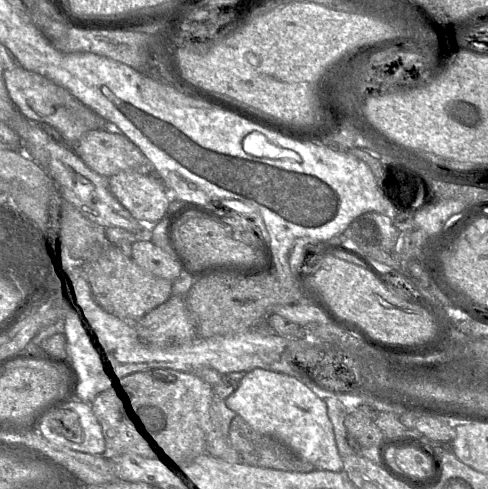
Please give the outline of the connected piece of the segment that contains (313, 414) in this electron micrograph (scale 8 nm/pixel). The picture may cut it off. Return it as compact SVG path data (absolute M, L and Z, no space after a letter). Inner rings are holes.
M253 369L225 403L255 430L281 441L317 469L343 471L343 457L336 445L325 401L296 377L267 369Z

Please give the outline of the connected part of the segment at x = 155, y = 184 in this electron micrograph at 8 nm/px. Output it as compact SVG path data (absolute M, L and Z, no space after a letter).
M123 171L109 177L109 184L113 195L137 220L158 223L173 212L168 213L167 188L157 175Z

